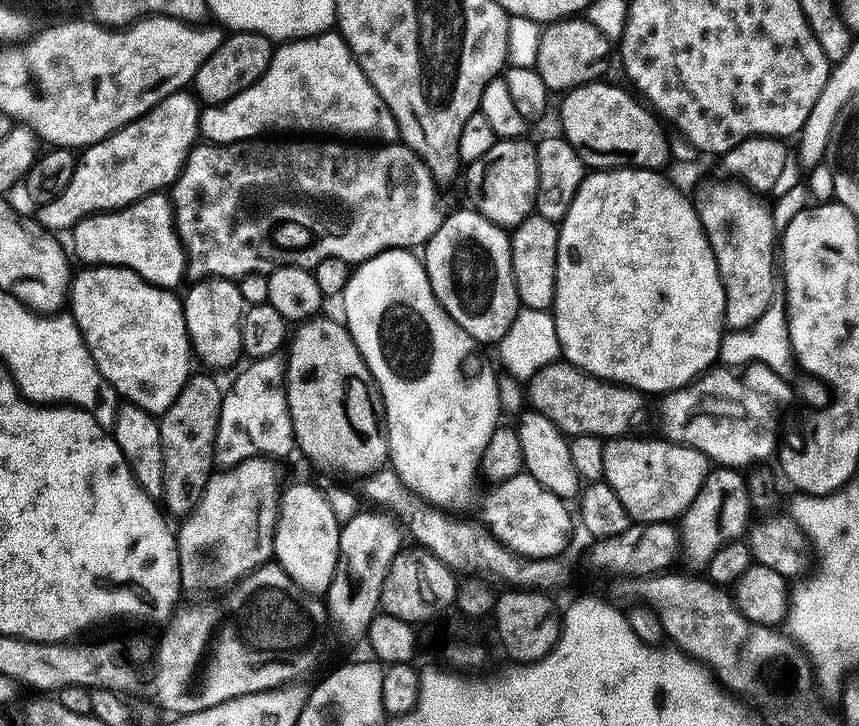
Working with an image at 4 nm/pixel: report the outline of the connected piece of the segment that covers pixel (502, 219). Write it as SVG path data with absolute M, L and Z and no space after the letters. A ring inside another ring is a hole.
M521 138L518 140L502 140L497 139L494 146L490 146L490 150L486 150L486 154L482 154L482 158L478 158L472 164L467 165L466 172L468 171L468 192L472 195L471 207L475 211L480 212L490 222L494 222L499 228L511 230L519 226L526 217L533 215L536 207L536 191L538 190L538 158L536 157L536 144L533 141L528 141L528 138Z

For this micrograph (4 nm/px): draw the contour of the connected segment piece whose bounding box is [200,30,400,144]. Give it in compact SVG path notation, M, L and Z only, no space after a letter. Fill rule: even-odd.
M329 30L327 32L320 33L319 36L309 36L302 40L289 40L281 43L279 47L272 53L272 61L270 66L266 70L266 74L262 74L262 78L258 82L254 82L254 86L250 86L246 90L242 90L242 94L238 94L234 98L230 98L224 104L218 104L215 106L208 106L201 111L200 114L200 136L205 141L214 144L238 144L241 142L252 142L260 136L263 132L288 132L284 134L292 134L297 128L297 133L300 134L336 134L332 132L341 132L341 137L344 138L356 138L352 136L373 136L373 141L376 142L392 142L399 137L400 131L396 125L396 119L394 114L390 114L390 110L386 106L386 102L382 102L382 98L378 94L378 90L374 90L374 86L370 86L370 82L366 78L366 74L358 66L358 62L352 57L352 51L349 50L348 44L345 42L343 36L339 31Z

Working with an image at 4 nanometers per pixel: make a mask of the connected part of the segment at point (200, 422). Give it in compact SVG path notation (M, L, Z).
M189 375L188 383L174 398L174 402L159 417L162 434L162 503L183 518L199 502L200 495L212 472L216 450L216 431L224 392L208 376Z

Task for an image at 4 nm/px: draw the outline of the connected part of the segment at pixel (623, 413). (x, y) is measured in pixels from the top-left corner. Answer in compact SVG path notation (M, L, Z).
M567 362L547 364L537 376L527 381L531 411L541 412L565 436L619 438L633 431L632 423L644 408L645 397L635 388L600 380Z

